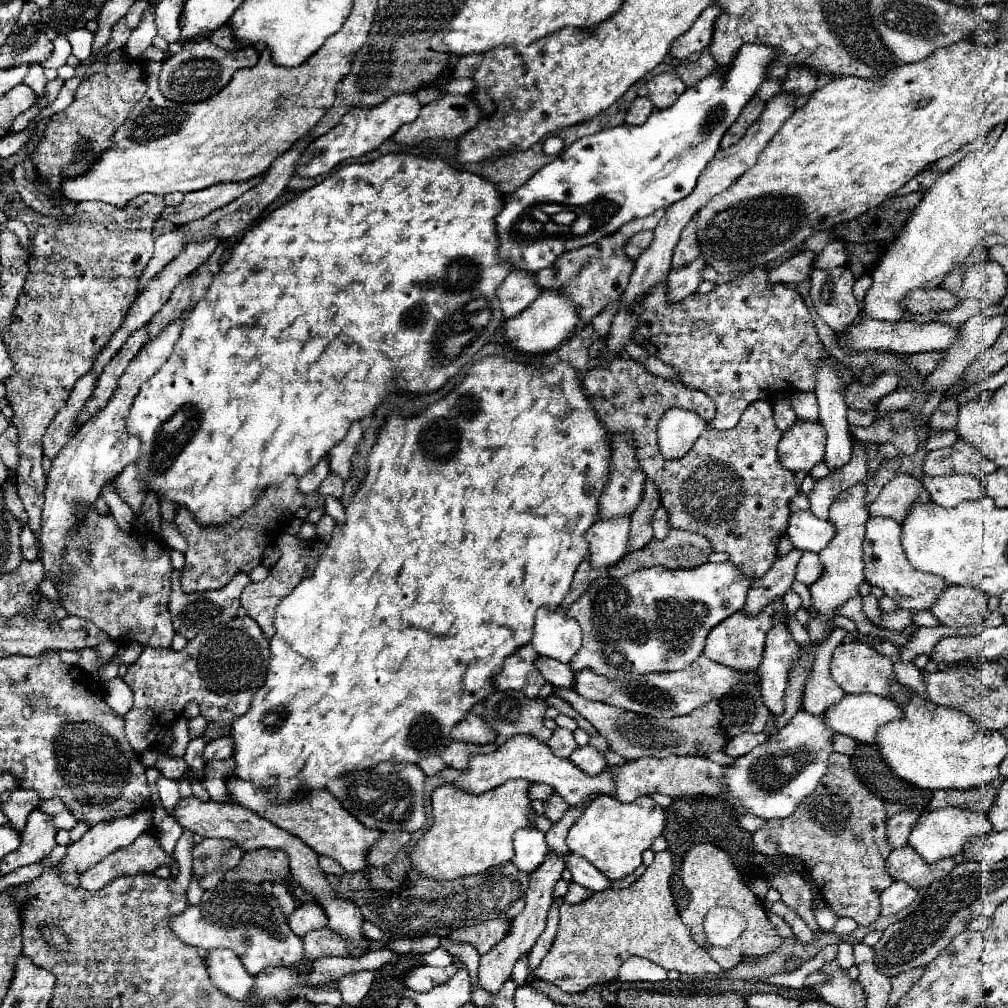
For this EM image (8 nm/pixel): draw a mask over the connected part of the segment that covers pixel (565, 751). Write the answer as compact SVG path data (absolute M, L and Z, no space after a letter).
M557 728L553 732L553 736L549 738L549 748L553 750L555 756L569 758L571 752L577 748L577 742L573 738L573 732L569 732L567 728Z

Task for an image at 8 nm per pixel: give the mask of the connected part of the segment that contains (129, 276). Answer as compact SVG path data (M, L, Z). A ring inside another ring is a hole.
M141 194L133 198L127 206L117 208L103 202L81 202L77 204L77 216L71 218L71 224L51 224L41 226L33 238L33 254L29 256L29 274L23 286L23 292L17 298L13 310L13 322L9 334L3 336L7 352L15 362L13 374L7 378L7 398L13 408L13 426L19 430L19 450L21 462L17 468L17 494L25 504L29 514L27 526L31 528L37 546L41 550L41 508L45 502L45 484L47 476L41 468L43 456L43 434L65 406L75 382L85 374L97 356L97 352L109 342L111 334L121 326L129 306L137 294L137 274L153 256L153 222L159 218L165 208L165 200L157 194Z

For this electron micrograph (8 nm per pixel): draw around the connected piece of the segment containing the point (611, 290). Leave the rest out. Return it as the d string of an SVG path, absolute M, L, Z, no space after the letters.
M661 208L655 214L649 214L645 218L635 218L633 222L629 222L621 230L617 230L617 234L613 234L609 238L601 238L601 242L561 254L549 268L537 272L535 278L537 278L539 286L565 290L565 294L569 294L573 298L573 302L577 302L577 308L581 310L581 320L589 324L595 314L599 314L609 302L617 300L617 296L625 290L625 286L629 282L629 274L633 272L633 260L623 252L625 238L631 238L633 234L643 232L643 230L655 230L655 226L663 218L663 214L665 214L665 208Z

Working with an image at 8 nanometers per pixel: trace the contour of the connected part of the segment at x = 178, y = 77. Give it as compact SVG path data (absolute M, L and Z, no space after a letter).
M211 40L185 42L183 50L163 60L163 70L159 76L159 90L165 98L175 102L201 102L219 90L223 90L231 76L241 68L253 68L259 62L259 52L255 48L243 50L223 50Z

